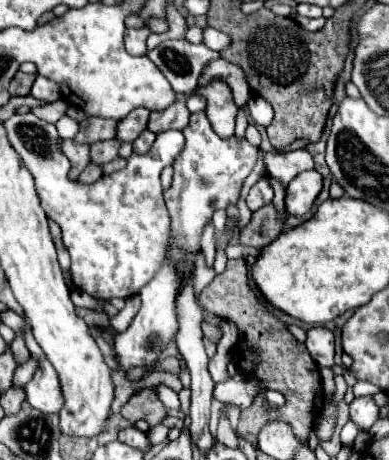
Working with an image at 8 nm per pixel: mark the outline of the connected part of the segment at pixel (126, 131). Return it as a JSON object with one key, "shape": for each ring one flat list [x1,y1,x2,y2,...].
{"shape":[[133,110,133,114,129,114,127,118,123,118,117,124,117,140,119,142,135,142,135,138,147,128,147,120,149,120,149,110]]}

